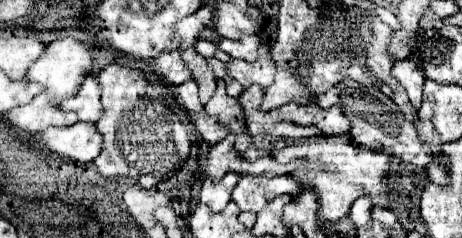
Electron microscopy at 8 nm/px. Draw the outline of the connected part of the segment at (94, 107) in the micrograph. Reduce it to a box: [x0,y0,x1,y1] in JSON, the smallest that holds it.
[60,75,103,123]

